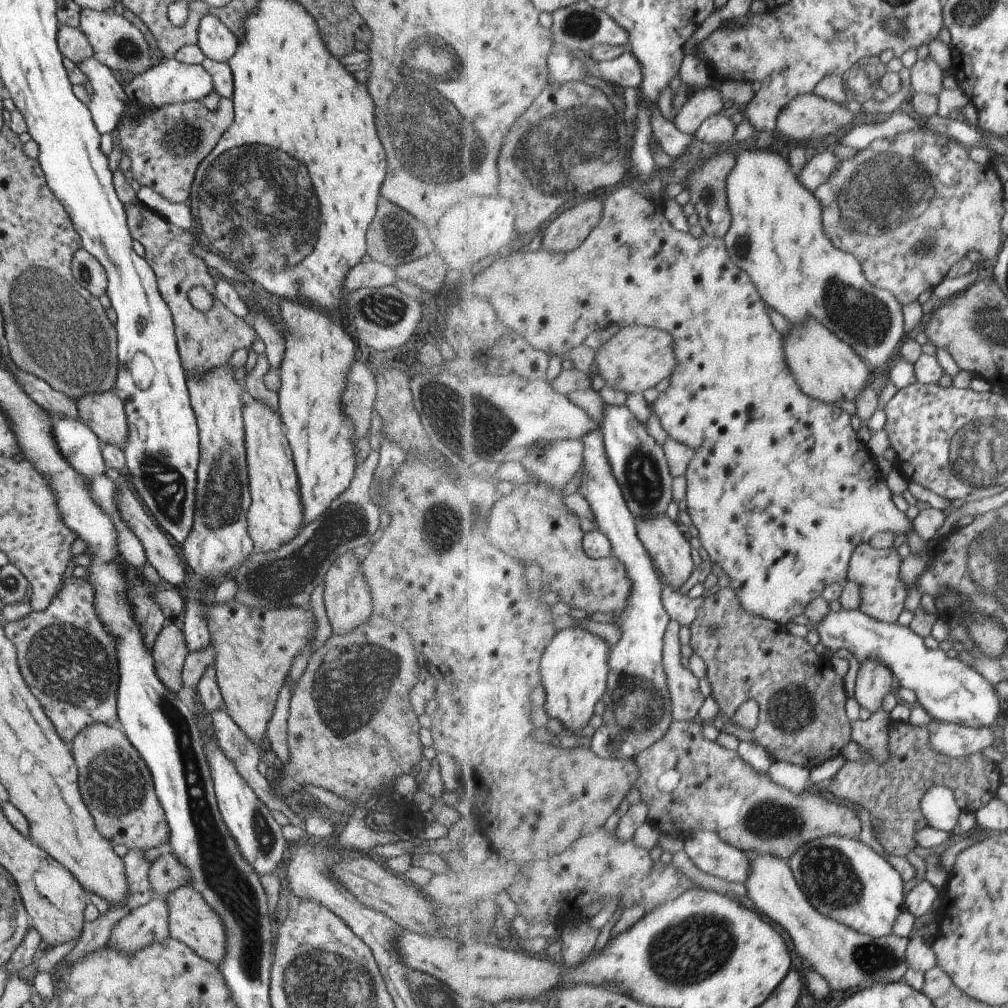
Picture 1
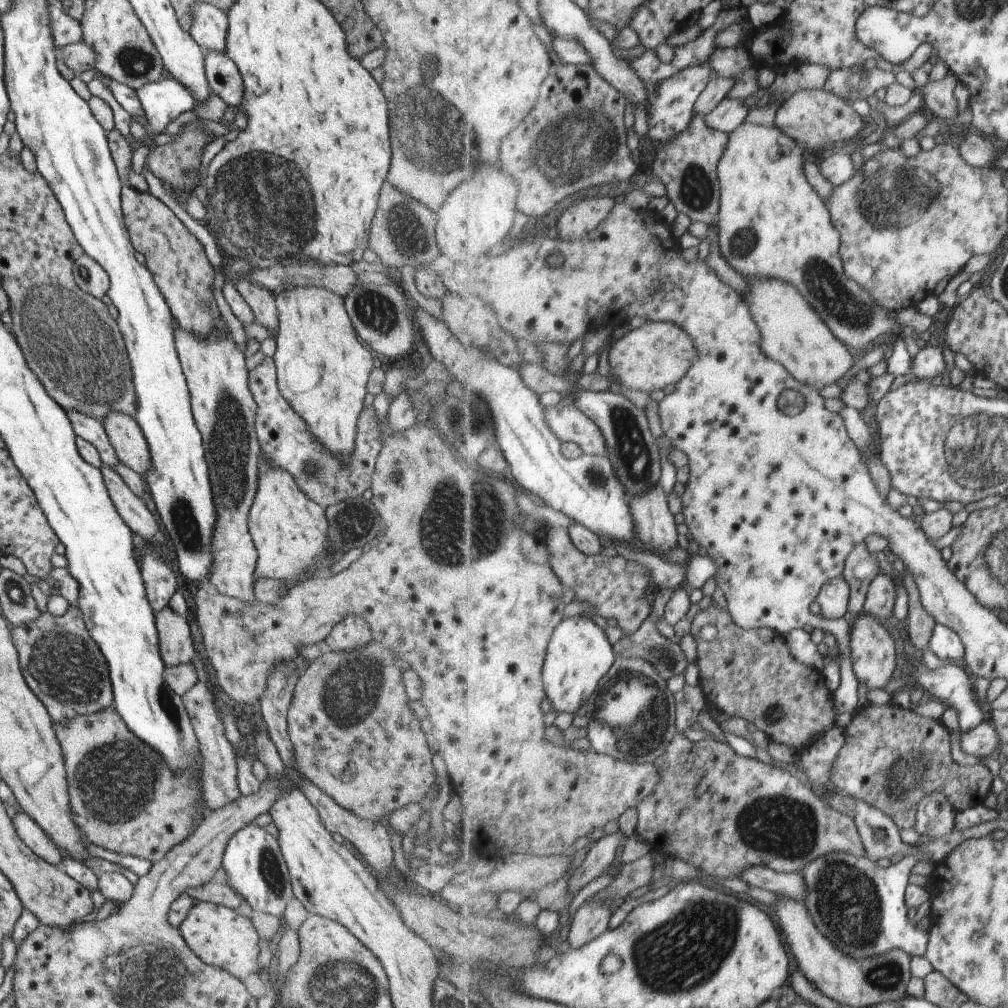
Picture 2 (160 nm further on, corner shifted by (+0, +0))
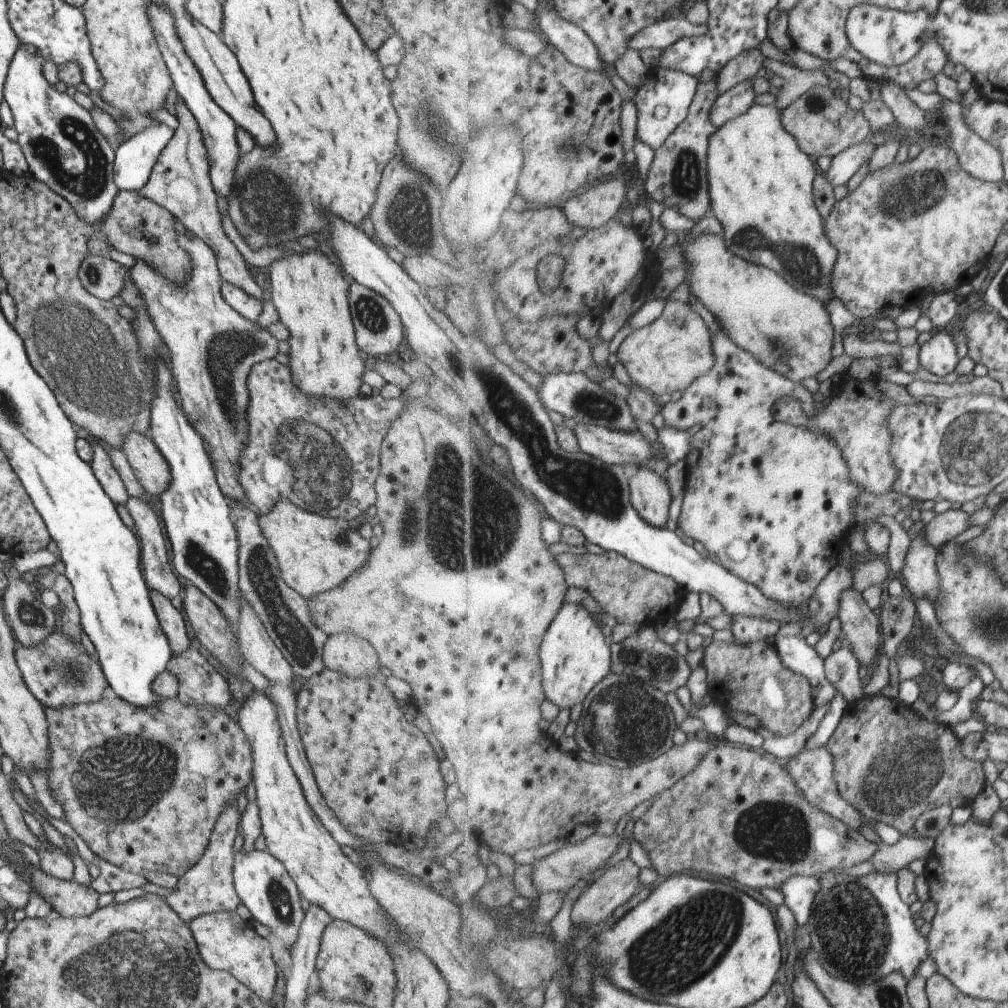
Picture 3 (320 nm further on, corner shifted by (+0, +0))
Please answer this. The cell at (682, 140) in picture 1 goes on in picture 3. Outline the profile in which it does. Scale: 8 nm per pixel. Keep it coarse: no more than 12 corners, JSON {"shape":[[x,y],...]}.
{"shape":[[554,2],[541,3],[539,28],[578,67],[603,72],[590,35]]}

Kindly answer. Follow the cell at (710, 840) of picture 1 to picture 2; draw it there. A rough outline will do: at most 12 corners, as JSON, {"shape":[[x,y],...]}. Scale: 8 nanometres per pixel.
{"shape":[[751,866],[741,876],[749,887],[785,894],[797,902],[809,896],[799,873]]}

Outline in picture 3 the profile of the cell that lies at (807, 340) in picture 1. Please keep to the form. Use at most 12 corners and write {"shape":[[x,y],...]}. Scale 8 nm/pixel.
{"shape":[[687,241],[684,281],[743,350],[799,383],[831,362],[820,298]]}

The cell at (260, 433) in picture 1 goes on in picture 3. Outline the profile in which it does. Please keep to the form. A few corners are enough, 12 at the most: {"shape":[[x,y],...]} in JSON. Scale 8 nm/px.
{"shape":[[281,498],[259,528],[305,600],[371,554],[344,520]]}

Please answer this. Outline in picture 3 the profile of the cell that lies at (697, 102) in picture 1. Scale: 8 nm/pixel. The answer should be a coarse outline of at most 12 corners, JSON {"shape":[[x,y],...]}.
{"shape":[[760,48],[742,52],[716,75],[720,94],[753,80],[764,64]]}

